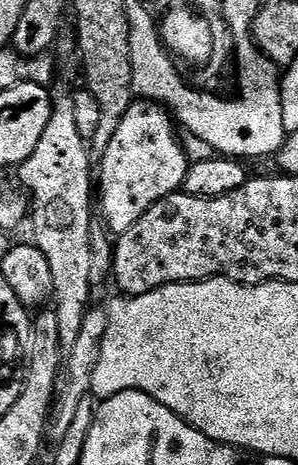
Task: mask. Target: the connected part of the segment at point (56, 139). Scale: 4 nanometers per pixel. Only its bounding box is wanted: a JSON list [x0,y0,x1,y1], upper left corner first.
[18,100,93,351]

